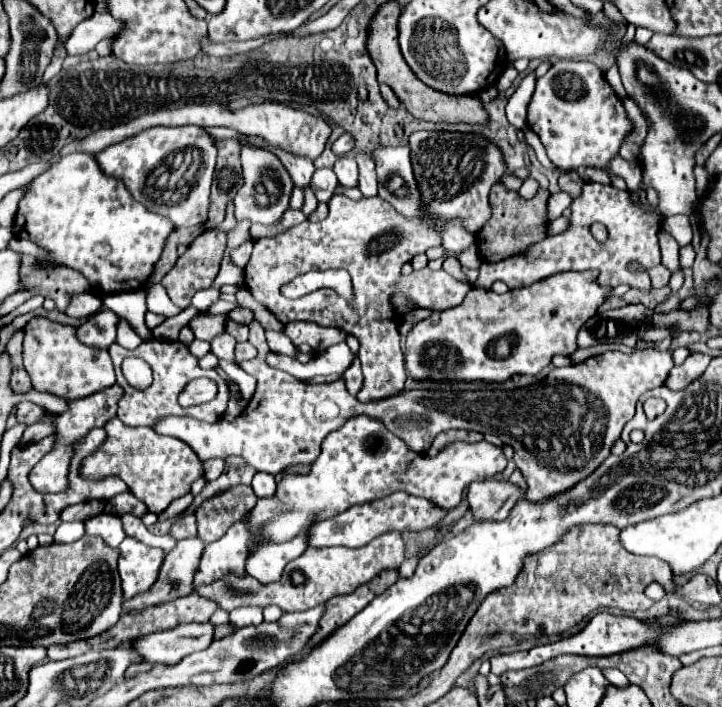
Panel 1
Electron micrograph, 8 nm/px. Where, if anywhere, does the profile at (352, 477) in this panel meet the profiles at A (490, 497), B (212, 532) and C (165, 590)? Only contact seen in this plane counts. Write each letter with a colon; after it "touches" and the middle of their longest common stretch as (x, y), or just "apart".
A: touches (480, 480)
B: touches (234, 523)
C: touches (197, 568)

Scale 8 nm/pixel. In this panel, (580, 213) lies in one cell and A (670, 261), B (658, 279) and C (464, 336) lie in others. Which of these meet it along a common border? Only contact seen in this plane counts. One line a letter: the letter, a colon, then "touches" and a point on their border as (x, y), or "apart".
A: touches (658, 245)
B: touches (650, 274)
C: touches (567, 271)

